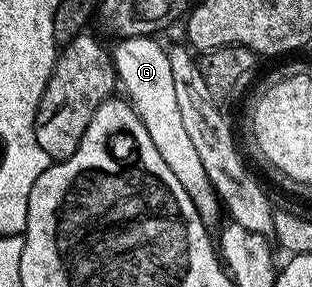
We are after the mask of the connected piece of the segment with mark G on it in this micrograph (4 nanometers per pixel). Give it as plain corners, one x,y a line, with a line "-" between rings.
123,37
116,43
117,46
112,46
111,56
120,88
125,88
124,96
141,116
143,127
147,127
147,135
151,135
151,143
155,143
155,147
159,147
159,155
163,155
163,163
167,163
167,167
171,167
175,174
175,179
183,183
183,191
191,195
202,217
212,219
217,213
217,207
219,211
219,198
209,182
203,159
199,159
199,154
195,152
195,147
187,136
187,130
183,128
179,102
175,100
171,59
166,46
161,46
153,37

